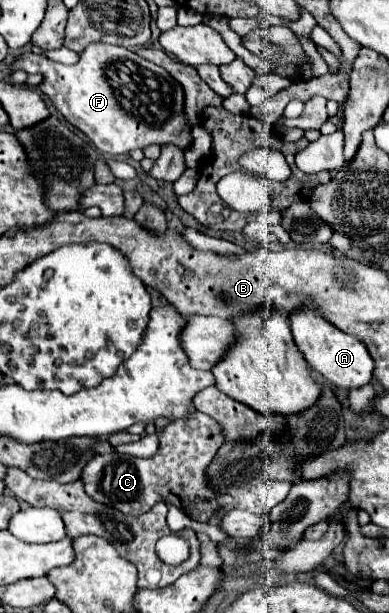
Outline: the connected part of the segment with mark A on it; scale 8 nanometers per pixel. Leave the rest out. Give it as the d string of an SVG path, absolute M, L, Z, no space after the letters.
M319 309L315 311L299 311L291 315L291 333L297 349L303 353L309 367L327 379L329 385L337 389L357 389L373 381L373 359L365 347L365 343L353 335L347 335L321 319Z

